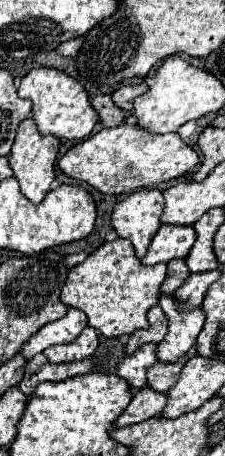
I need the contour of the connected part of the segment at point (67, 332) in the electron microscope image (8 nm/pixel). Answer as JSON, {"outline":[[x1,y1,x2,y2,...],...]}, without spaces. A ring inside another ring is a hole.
{"outline":[[69,308,63,318,45,324,37,334,33,334,33,338,25,342,21,354,31,360,35,354,43,352,47,346,69,344,83,332,85,326,87,326,87,316,79,308]]}

